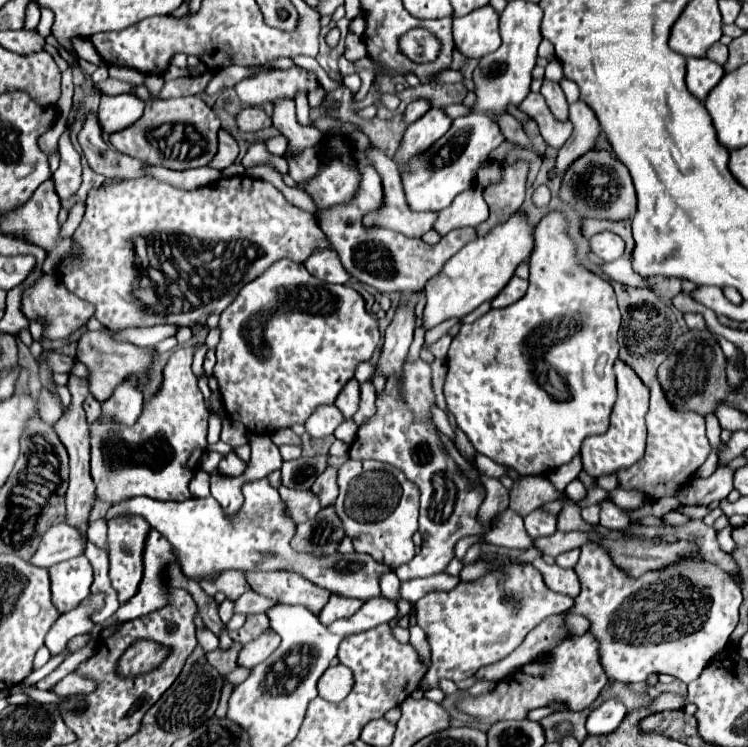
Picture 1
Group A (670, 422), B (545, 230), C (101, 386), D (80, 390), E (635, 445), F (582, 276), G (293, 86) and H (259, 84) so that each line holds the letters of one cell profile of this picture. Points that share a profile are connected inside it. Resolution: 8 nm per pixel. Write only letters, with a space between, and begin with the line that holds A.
A
B F
C
D
E
G H

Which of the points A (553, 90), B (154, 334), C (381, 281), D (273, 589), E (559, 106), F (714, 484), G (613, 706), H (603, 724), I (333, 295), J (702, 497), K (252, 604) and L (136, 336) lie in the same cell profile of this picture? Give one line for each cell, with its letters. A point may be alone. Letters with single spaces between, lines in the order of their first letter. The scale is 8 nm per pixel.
A E
B L
C
D
F J
G H
I
K

